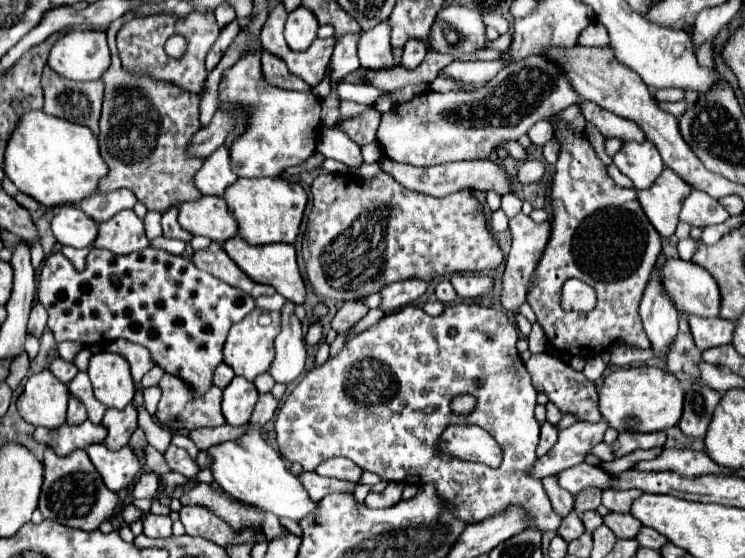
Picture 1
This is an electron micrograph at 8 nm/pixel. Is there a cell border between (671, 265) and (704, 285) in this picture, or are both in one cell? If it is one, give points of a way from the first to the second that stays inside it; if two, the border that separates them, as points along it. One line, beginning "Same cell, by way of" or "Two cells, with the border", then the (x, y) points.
Same cell, by way of (688, 275)

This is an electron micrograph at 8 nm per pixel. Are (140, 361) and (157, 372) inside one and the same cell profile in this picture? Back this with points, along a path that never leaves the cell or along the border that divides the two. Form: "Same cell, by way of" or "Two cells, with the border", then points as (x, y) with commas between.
Two cells, with the border (141, 385), (142, 378), (155, 365)

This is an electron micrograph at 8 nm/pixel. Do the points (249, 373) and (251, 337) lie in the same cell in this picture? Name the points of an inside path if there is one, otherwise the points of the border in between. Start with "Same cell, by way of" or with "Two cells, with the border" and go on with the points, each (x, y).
Same cell, by way of (256, 355)

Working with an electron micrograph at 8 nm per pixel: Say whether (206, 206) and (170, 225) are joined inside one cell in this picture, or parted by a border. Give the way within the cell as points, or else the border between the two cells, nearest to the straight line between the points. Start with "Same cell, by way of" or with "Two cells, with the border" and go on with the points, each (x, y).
Two cells, with the border (179, 205), (178, 224), (181, 224), (184, 230), (187, 230), (194, 236)

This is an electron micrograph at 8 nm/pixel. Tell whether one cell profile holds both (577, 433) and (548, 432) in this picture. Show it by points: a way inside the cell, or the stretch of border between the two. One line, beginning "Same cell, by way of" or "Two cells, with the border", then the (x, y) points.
Two cells, with the border (537, 458), (544, 457), (548, 452), (550, 452), (550, 450), (554, 447), (554, 444), (557, 442), (559, 432)

